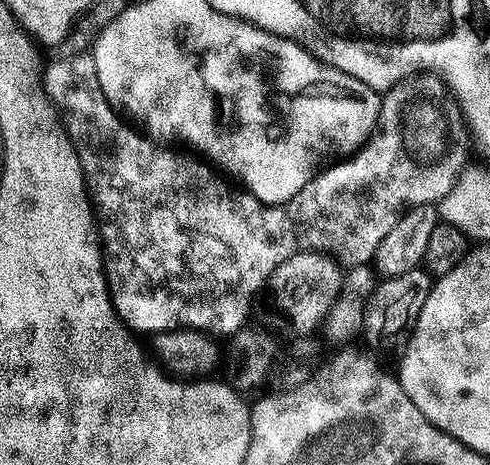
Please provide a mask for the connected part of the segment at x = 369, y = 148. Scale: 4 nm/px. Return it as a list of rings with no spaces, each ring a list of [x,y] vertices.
[[[82,55],[55,59],[52,65],[50,62],[46,66],[43,85],[47,88],[51,102],[59,110],[63,127],[71,136],[71,142],[75,144],[75,151],[83,168],[83,179],[87,182],[87,191],[93,202],[99,226],[107,270],[107,285],[111,289],[111,306],[115,308],[117,315],[124,321],[127,328],[139,335],[167,333],[171,329],[199,329],[203,333],[218,335],[220,338],[224,337],[223,339],[230,338],[237,330],[248,324],[247,316],[251,313],[251,300],[254,299],[255,292],[258,289],[260,292],[270,281],[273,271],[277,267],[281,267],[281,263],[285,263],[285,259],[292,257],[298,249],[326,253],[347,267],[374,262],[375,252],[381,247],[381,241],[389,235],[389,231],[393,231],[393,227],[397,227],[400,217],[407,210],[416,209],[422,205],[435,205],[442,201],[445,195],[449,195],[449,191],[469,164],[467,156],[471,153],[471,145],[473,149],[473,141],[469,136],[469,126],[464,117],[447,117],[447,113],[445,113],[445,117],[415,117],[411,101],[405,101],[405,99],[409,99],[409,83],[405,85],[405,83],[398,82],[382,94],[379,103],[378,131],[372,133],[360,149],[356,149],[346,159],[339,159],[331,163],[336,163],[336,165],[328,164],[326,168],[316,173],[315,178],[309,183],[305,183],[305,187],[301,187],[301,191],[297,191],[297,195],[293,195],[293,199],[288,201],[286,205],[262,205],[254,195],[246,191],[239,191],[239,194],[234,197],[230,187],[226,185],[228,182],[206,160],[195,155],[186,157],[183,153],[174,153],[171,150],[174,148],[164,147],[162,144],[152,141],[138,128],[128,124],[105,99],[105,95],[101,91],[101,83],[97,79],[94,56]]]

